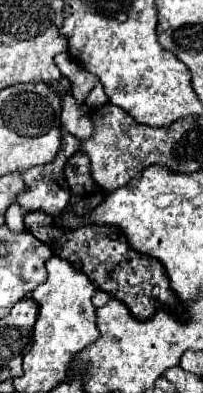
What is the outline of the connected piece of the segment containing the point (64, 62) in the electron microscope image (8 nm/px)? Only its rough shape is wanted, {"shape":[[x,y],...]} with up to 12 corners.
{"shape":[[68,53],[54,63],[70,81],[74,99],[82,105],[98,85],[98,77],[80,69]]}

